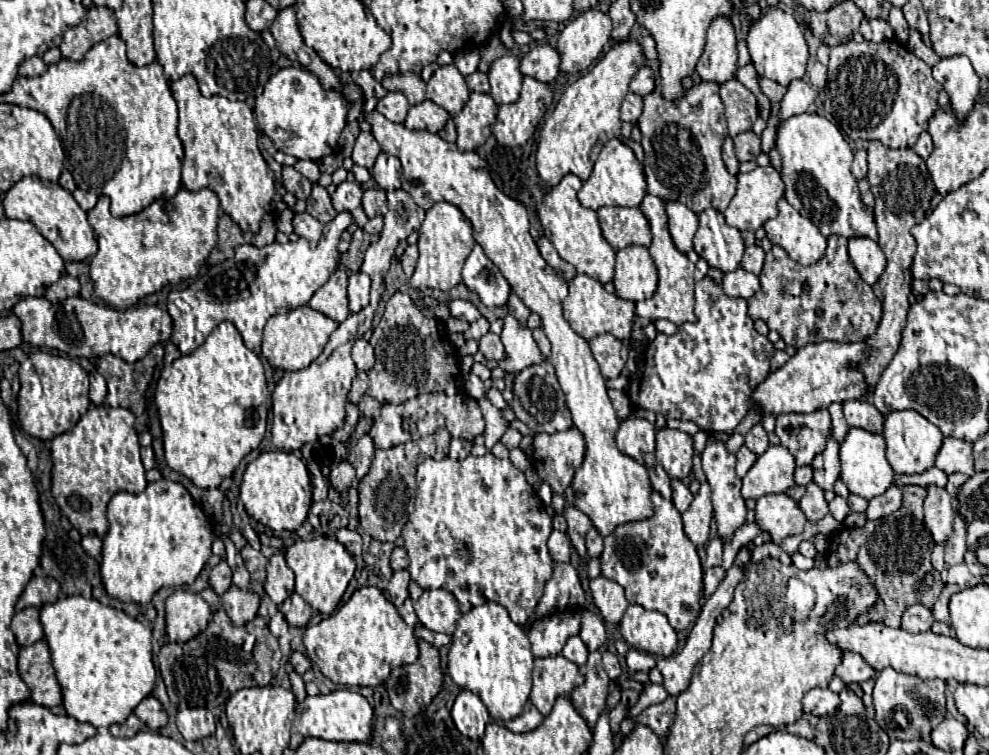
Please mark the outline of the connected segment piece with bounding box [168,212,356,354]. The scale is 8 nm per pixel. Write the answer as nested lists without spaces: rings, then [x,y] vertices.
[[[340,212],[332,222],[328,222],[324,226],[324,234],[318,242],[318,248],[310,248],[306,244],[306,240],[296,240],[296,242],[288,242],[288,244],[268,244],[268,246],[252,246],[252,244],[242,244],[236,248],[234,258],[224,260],[222,264],[216,264],[212,268],[208,268],[206,274],[202,274],[196,282],[192,282],[188,288],[184,290],[173,290],[168,295],[168,313],[172,316],[174,322],[174,330],[172,330],[172,344],[182,352],[182,354],[190,354],[192,350],[196,350],[206,338],[208,334],[224,320],[232,322],[238,332],[244,338],[246,348],[254,350],[260,346],[262,342],[262,332],[264,332],[264,324],[266,320],[278,312],[278,308],[298,308],[310,302],[310,298],[314,296],[314,292],[326,284],[326,280],[330,278],[330,266],[332,272],[338,266],[338,242],[342,238],[342,232],[356,224],[350,212]]]

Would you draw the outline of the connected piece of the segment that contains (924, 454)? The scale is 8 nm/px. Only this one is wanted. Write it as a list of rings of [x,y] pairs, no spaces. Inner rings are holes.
[[[894,410],[884,418],[882,436],[886,438],[886,458],[896,474],[920,474],[934,466],[934,458],[942,446],[942,432],[916,410]]]

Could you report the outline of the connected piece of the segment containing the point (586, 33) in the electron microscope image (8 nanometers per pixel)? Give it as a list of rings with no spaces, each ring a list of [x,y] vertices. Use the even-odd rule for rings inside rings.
[[[592,8],[592,10],[586,10],[582,14],[578,14],[574,20],[570,20],[566,24],[566,28],[560,32],[560,38],[558,38],[558,52],[560,52],[560,70],[562,72],[584,72],[590,68],[590,64],[600,56],[602,48],[606,46],[606,42],[610,40],[610,32],[612,32],[612,20],[608,14]]]

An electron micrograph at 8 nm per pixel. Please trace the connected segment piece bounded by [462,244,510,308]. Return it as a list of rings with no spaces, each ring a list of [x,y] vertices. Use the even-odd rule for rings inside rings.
[[[476,244],[470,252],[462,270],[462,280],[470,290],[476,290],[476,294],[488,308],[504,306],[508,302],[510,284],[500,274],[498,266],[484,254],[484,248],[480,244]]]

